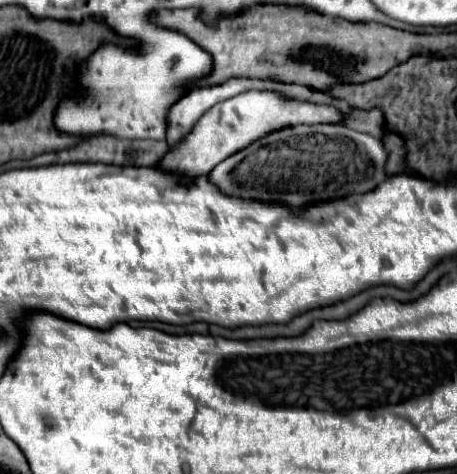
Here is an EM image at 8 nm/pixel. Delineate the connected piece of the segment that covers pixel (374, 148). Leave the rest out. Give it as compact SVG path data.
M297 125L269 133L267 137L253 141L247 149L227 157L211 173L211 181L219 185L227 195L237 195L245 199L261 201L281 201L291 207L305 207L315 201L327 201L337 197L347 197L353 193L367 193L377 187L385 175L387 153L383 143L371 135L345 129L343 125Z

